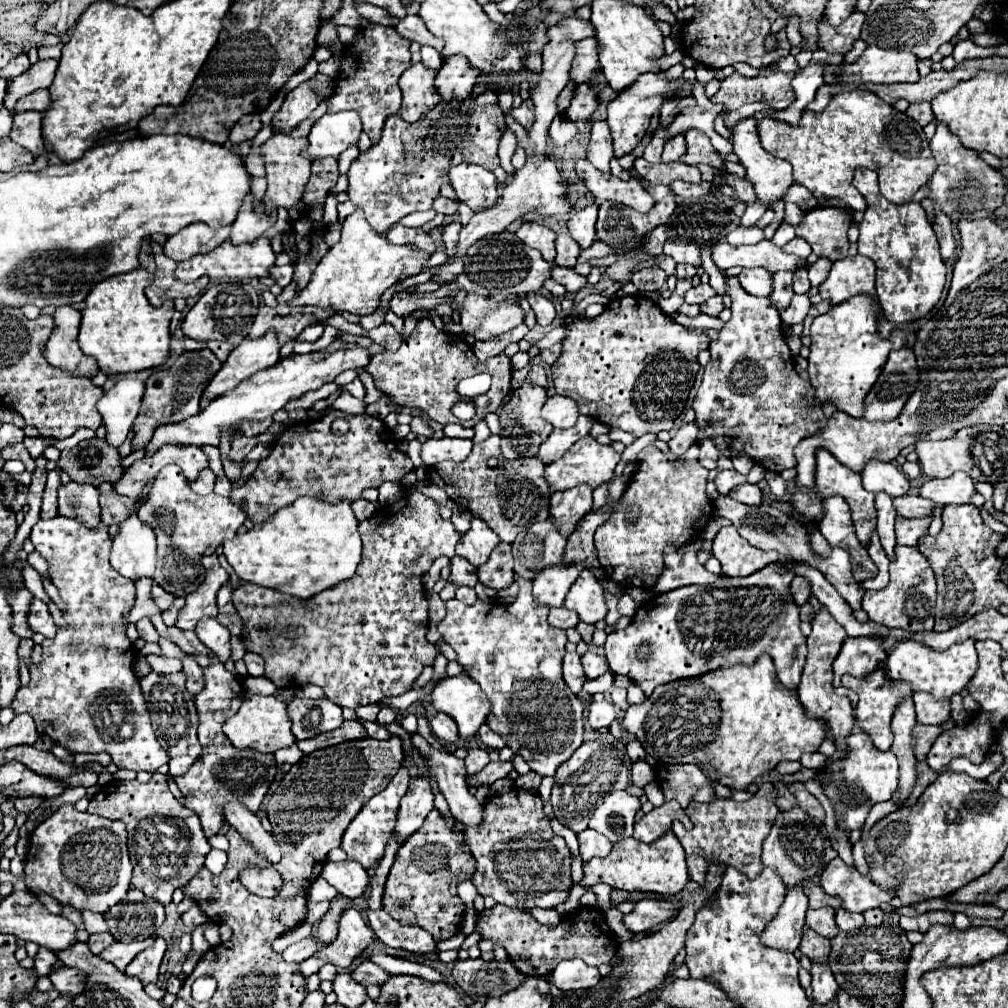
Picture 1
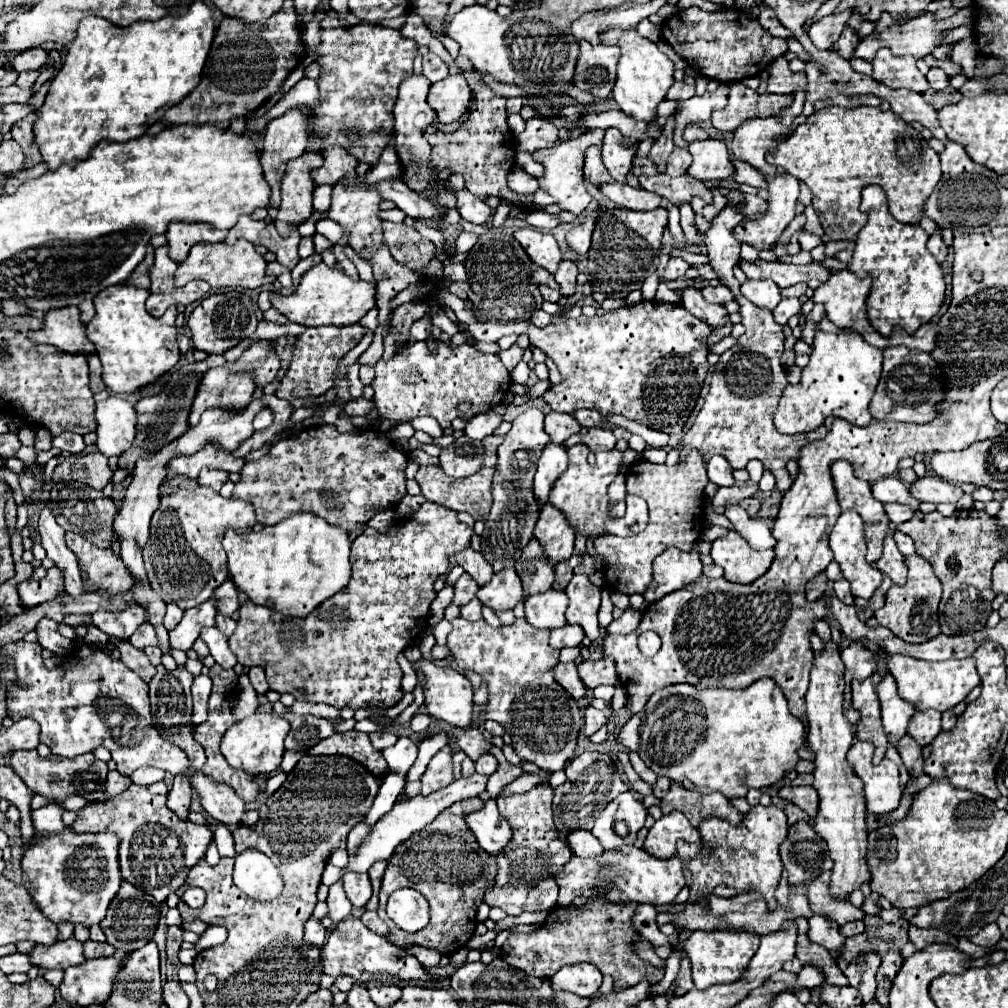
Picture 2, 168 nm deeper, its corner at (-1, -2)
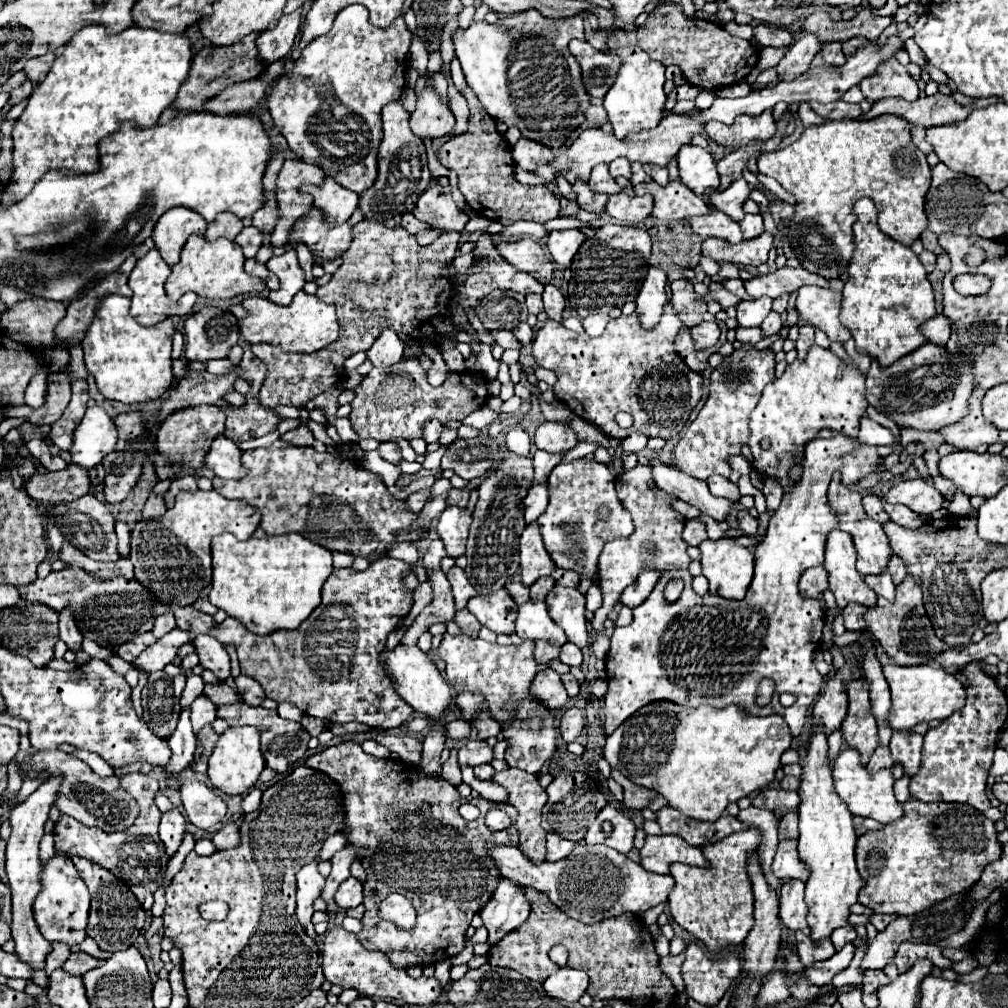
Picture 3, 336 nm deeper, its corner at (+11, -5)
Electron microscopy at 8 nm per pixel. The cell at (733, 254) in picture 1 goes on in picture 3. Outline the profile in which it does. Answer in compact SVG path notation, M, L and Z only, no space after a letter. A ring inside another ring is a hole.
M782 267L774 273L768 275L758 275L748 281L744 281L744 289L748 291L750 297L762 297L768 295L772 299L780 297L782 293L792 293L804 285L820 285L828 287L828 279L822 279L820 275L814 275L802 267Z

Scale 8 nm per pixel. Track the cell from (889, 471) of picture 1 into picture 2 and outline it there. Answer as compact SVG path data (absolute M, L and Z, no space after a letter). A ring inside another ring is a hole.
M888 476L888 478L882 478L878 482L872 484L872 494L876 500L880 500L882 504L886 502L898 502L898 504L904 504L912 510L918 510L920 506L920 500L912 498L908 488L904 486L904 482L896 476Z

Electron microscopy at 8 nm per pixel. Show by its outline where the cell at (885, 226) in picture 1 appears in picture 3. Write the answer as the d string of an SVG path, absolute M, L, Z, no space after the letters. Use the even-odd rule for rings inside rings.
M862 197L854 203L852 213L858 221L854 223L854 255L848 263L840 321L850 329L858 351L876 357L882 365L890 365L926 343L918 333L918 325L934 317L934 295L916 253L880 231L872 201Z

